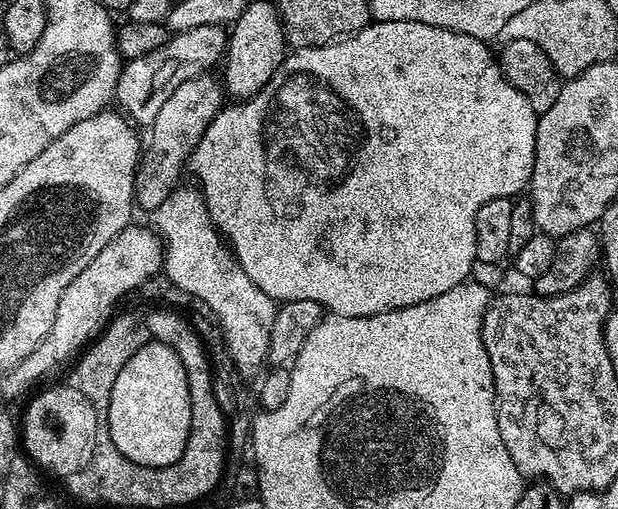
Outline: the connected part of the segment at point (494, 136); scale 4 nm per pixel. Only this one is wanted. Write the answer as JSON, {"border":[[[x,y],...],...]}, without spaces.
{"border":[[[370,21],[369,25],[362,30],[342,37],[340,40],[334,40],[323,46],[302,46],[286,53],[285,58],[281,61],[280,68],[275,72],[275,76],[271,76],[271,80],[267,80],[267,84],[263,84],[263,88],[259,92],[255,92],[249,98],[233,104],[237,106],[222,105],[220,112],[213,117],[211,124],[203,132],[199,144],[189,155],[187,166],[190,171],[193,169],[193,174],[197,177],[198,183],[196,182],[196,185],[205,198],[209,218],[216,226],[217,233],[221,235],[222,239],[227,240],[233,257],[237,259],[237,265],[254,281],[255,285],[258,285],[267,296],[276,299],[281,304],[293,300],[315,300],[329,314],[358,318],[359,316],[375,316],[383,312],[407,308],[411,304],[423,304],[435,296],[443,296],[443,292],[455,288],[455,284],[466,281],[472,275],[469,273],[472,272],[473,266],[475,267],[477,262],[475,256],[475,212],[479,212],[479,208],[483,204],[487,204],[487,200],[513,198],[520,195],[530,185],[533,161],[535,160],[536,128],[539,117],[531,108],[531,104],[527,104],[527,96],[523,96],[523,92],[519,92],[519,88],[512,86],[503,76],[500,61],[495,57],[494,51],[492,54],[489,49],[490,47],[486,43],[480,42],[475,36],[435,28],[431,24]]]}

